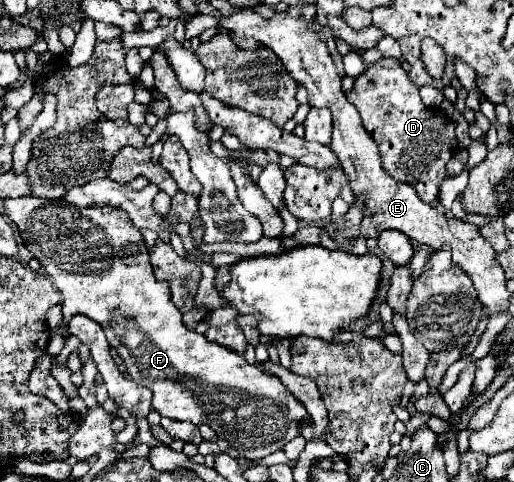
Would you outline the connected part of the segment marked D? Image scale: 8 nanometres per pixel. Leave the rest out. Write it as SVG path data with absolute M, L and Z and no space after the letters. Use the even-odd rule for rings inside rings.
M383 57L373 63L369 71L355 79L355 87L347 93L347 99L357 107L367 133L377 143L383 171L395 177L395 181L409 183L425 203L437 199L439 185L447 177L445 165L459 147L455 125L439 109L423 105L417 85L407 77L399 59Z

